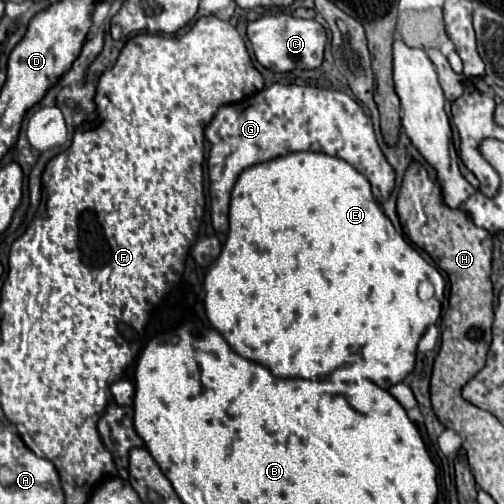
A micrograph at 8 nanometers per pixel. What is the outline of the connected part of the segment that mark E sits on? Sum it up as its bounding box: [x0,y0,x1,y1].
[205,152,445,388]

